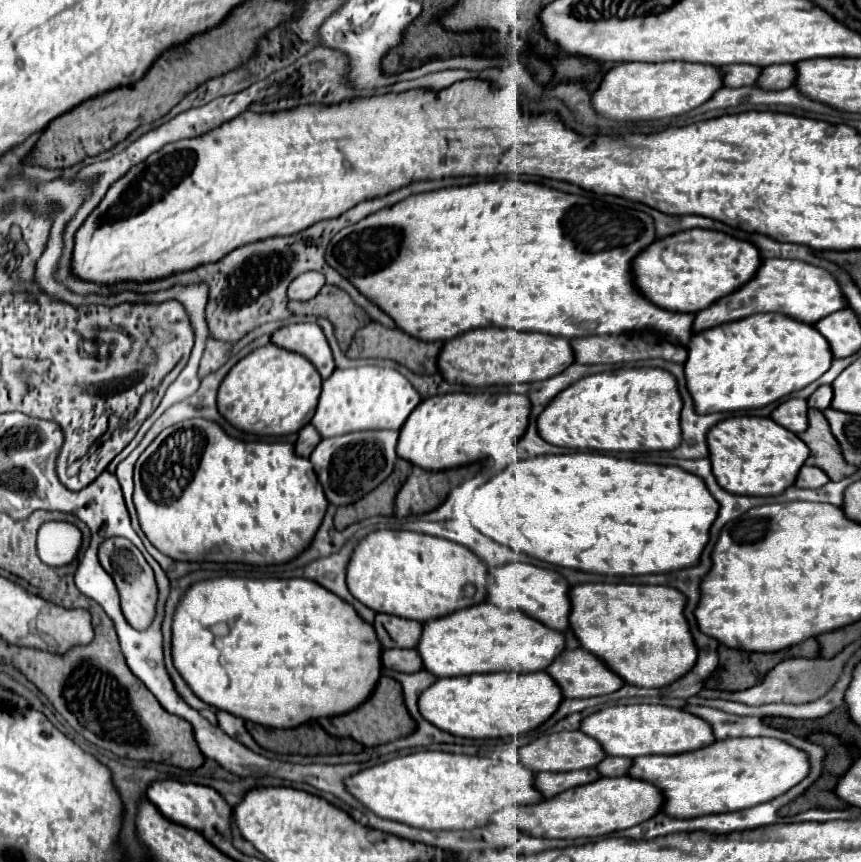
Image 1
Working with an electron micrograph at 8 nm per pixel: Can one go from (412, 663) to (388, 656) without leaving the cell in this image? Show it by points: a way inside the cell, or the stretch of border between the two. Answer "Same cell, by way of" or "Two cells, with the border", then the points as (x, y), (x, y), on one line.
Same cell, by way of (400, 664)

